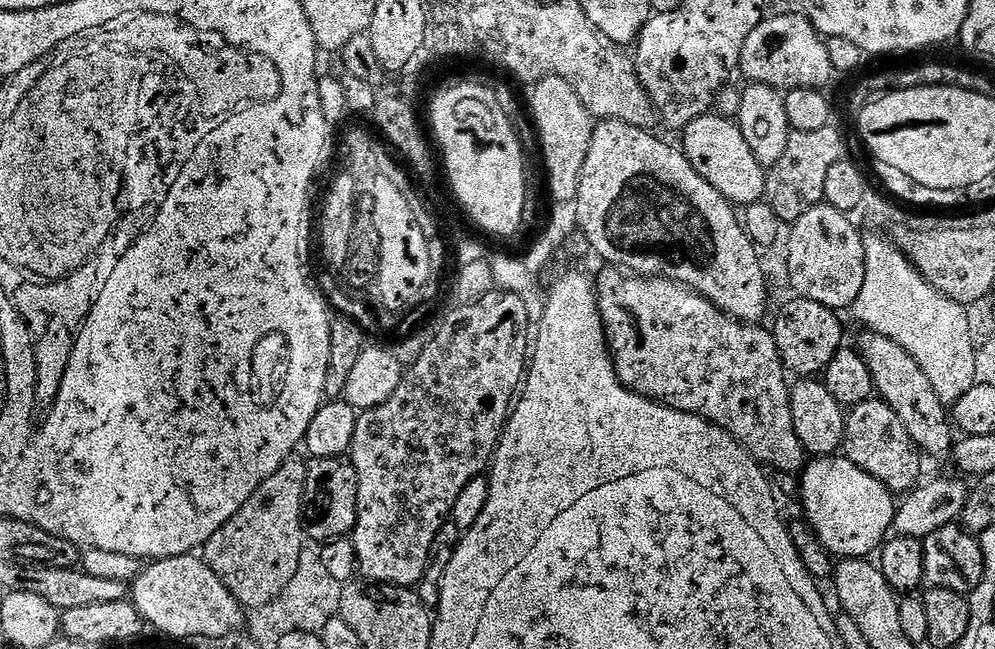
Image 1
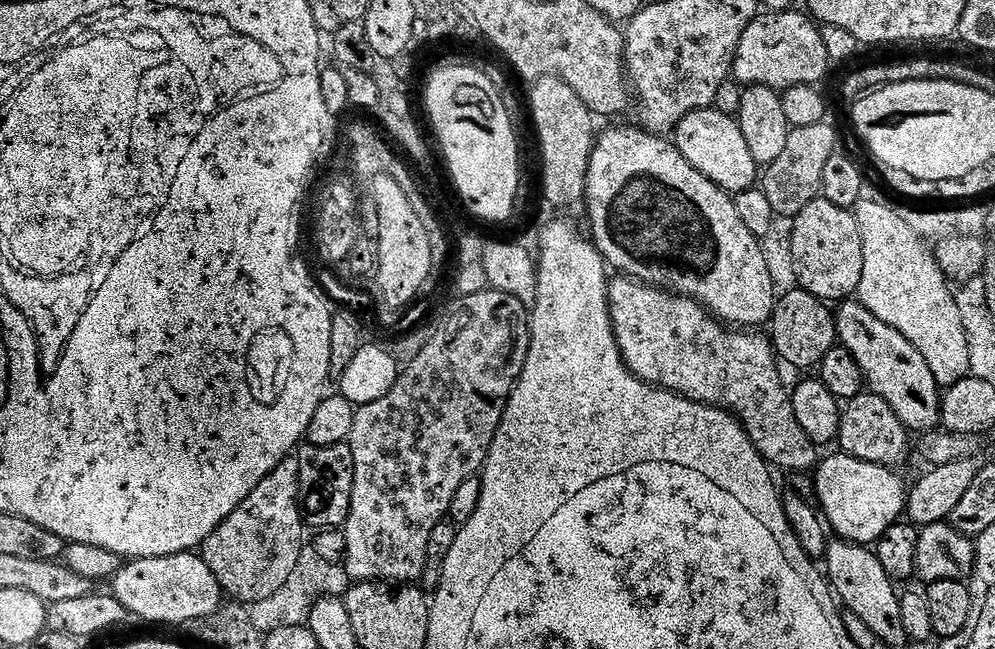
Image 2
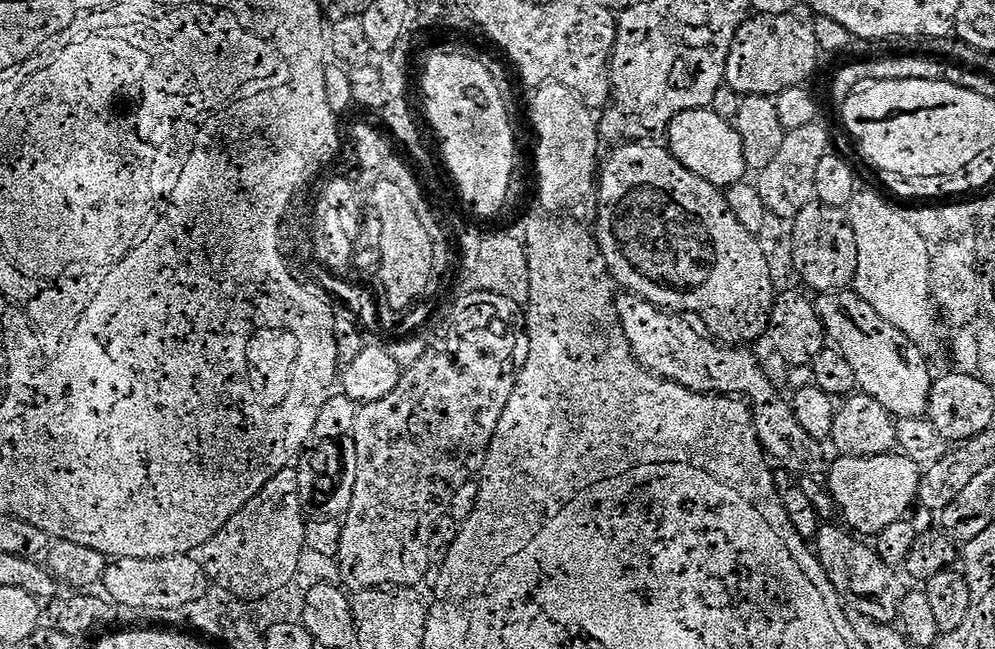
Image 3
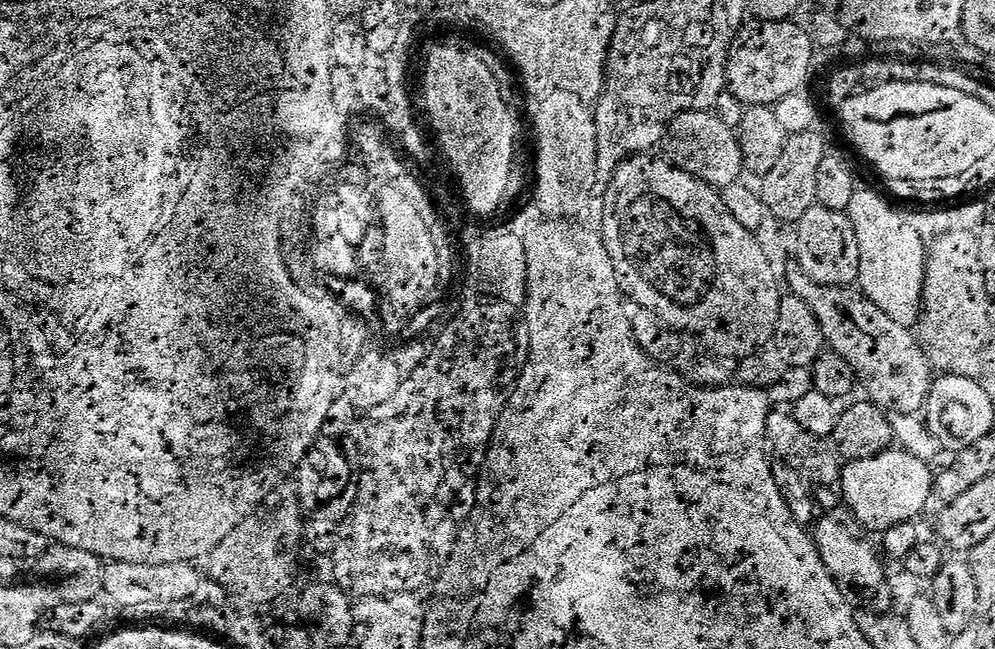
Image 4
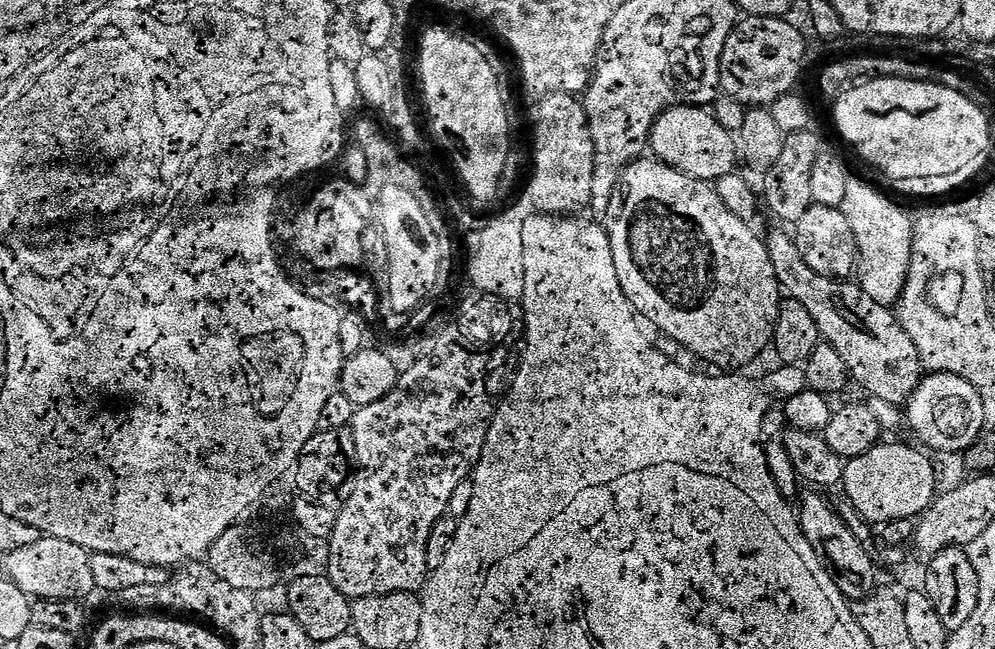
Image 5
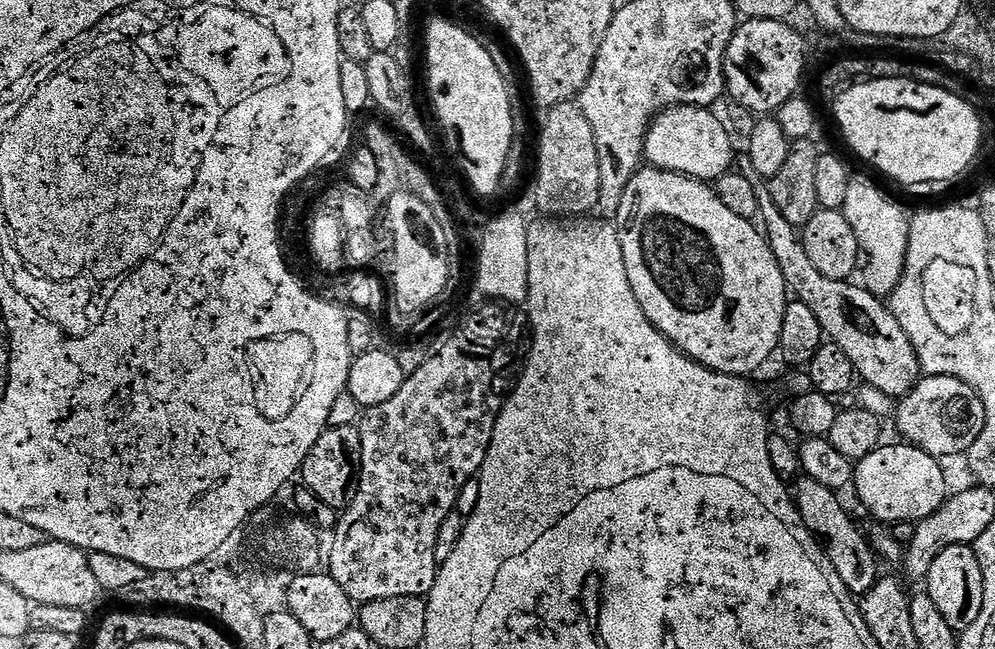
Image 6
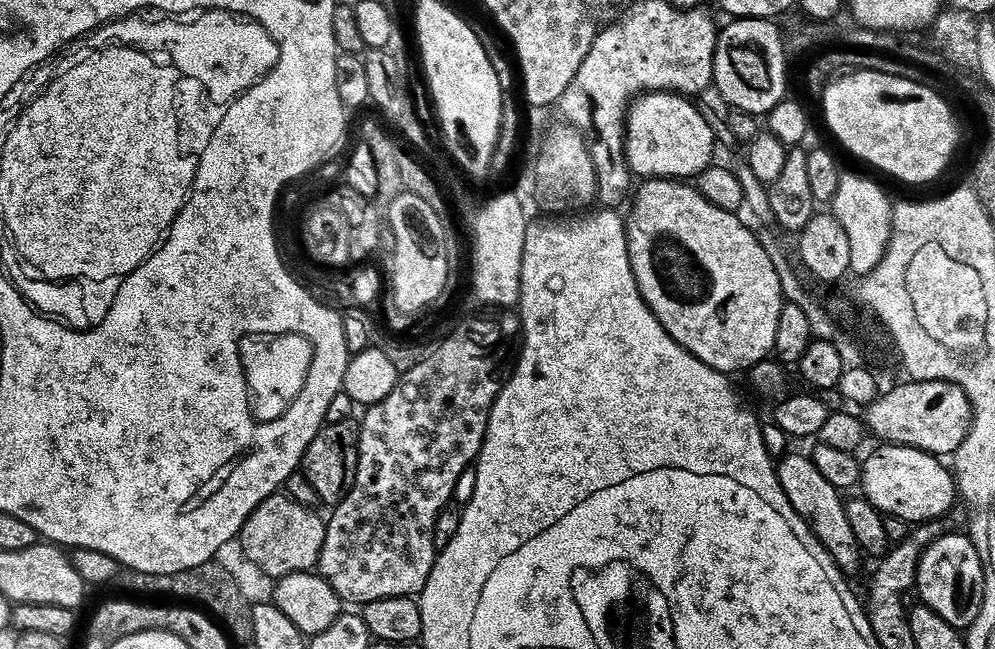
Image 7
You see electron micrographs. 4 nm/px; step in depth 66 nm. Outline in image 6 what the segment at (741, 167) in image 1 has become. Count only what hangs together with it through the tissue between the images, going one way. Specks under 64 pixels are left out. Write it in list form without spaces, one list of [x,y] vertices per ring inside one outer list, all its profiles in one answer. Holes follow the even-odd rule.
[[[677,104],[656,113],[644,134],[642,156],[653,168],[681,172],[696,180],[715,181],[732,164],[732,140],[718,117],[704,106]]]

